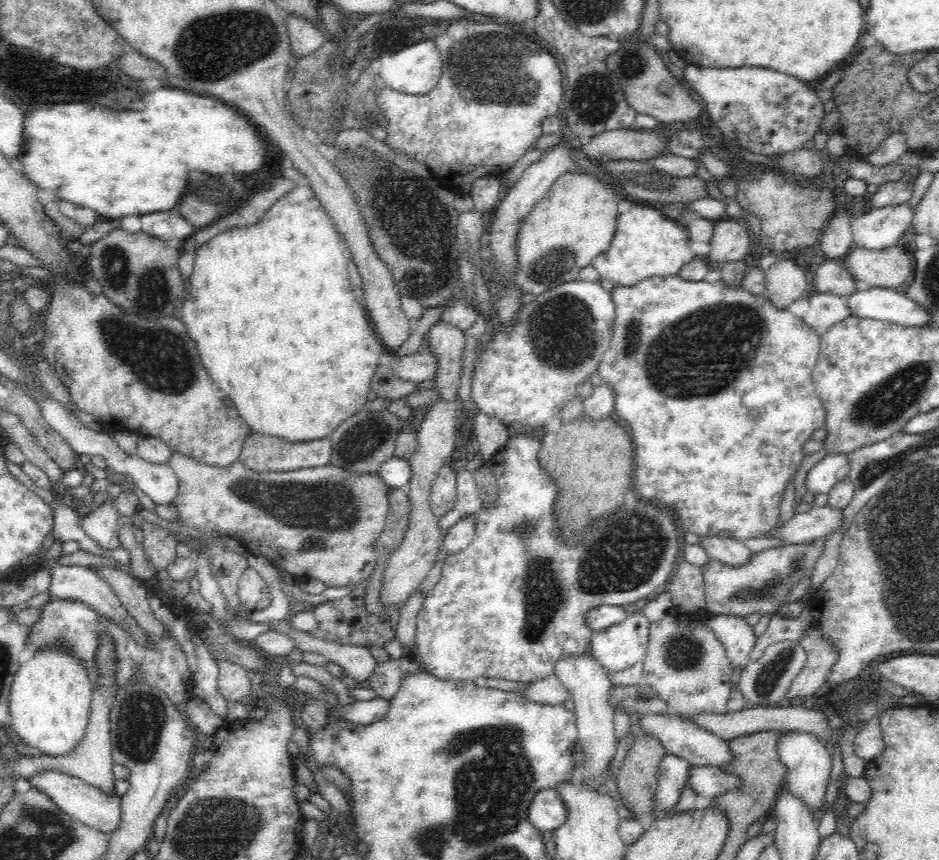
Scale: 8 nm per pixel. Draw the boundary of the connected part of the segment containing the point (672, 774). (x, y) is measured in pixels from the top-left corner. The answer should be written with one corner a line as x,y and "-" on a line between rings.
667,753
657,772
657,787
654,795
655,809
658,811
659,817
665,816
668,810
672,810
680,803
680,796
686,780
688,780
688,772
691,765
680,756

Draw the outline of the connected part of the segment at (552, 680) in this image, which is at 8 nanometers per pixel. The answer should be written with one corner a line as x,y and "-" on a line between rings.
551,675
544,680
531,682
526,689
518,692
525,699
536,702
541,706
550,704
551,706
567,706
573,708
572,694
558,681
556,676

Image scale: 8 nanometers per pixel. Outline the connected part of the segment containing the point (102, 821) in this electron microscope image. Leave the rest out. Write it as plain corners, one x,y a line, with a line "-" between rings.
56,770
40,771
29,778
30,784
47,794
66,815
100,832
111,835
122,824
121,796
108,794
77,776
70,776

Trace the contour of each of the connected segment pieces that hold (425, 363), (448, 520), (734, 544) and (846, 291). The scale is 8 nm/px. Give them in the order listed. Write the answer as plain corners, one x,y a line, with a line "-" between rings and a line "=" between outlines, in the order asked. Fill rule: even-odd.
427,348
403,356
391,356
388,368
398,379
411,383
432,380
436,376
436,355
=
460,468
454,473
456,476
456,502
452,510
439,517
439,527
442,531
450,528
452,524
456,524
465,515
477,513
482,507
474,473
465,468
=
702,536
698,540
698,545
704,548
709,558
730,566
742,566
752,556
752,552
744,545
742,540
733,539
731,536
=
839,260
817,261
810,275
816,284
816,292
846,297
861,287

